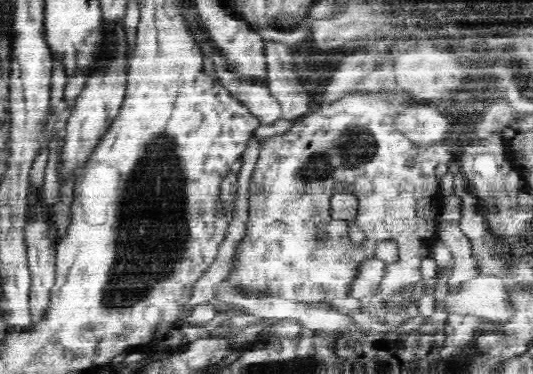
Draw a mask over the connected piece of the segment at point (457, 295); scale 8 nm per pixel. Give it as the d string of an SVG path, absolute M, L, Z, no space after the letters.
M477 273L457 286L449 286L443 298L435 302L433 310L443 310L447 314L473 312L489 321L506 322L512 315L511 308L503 302L503 286L506 284L500 276Z

